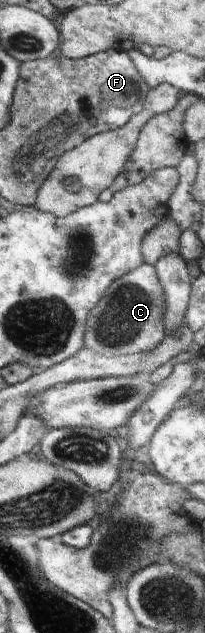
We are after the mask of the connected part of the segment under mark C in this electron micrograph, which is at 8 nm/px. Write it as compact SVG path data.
M142 264L109 285L105 295L89 311L83 327L83 345L110 356L153 351L165 339L165 295L153 265Z

